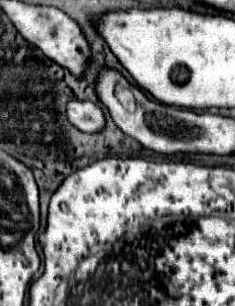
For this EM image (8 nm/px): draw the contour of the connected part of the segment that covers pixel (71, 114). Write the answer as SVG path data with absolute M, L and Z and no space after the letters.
M81 100L69 102L67 118L81 132L99 132L105 124L103 110L99 106L95 106L93 102L81 102Z

